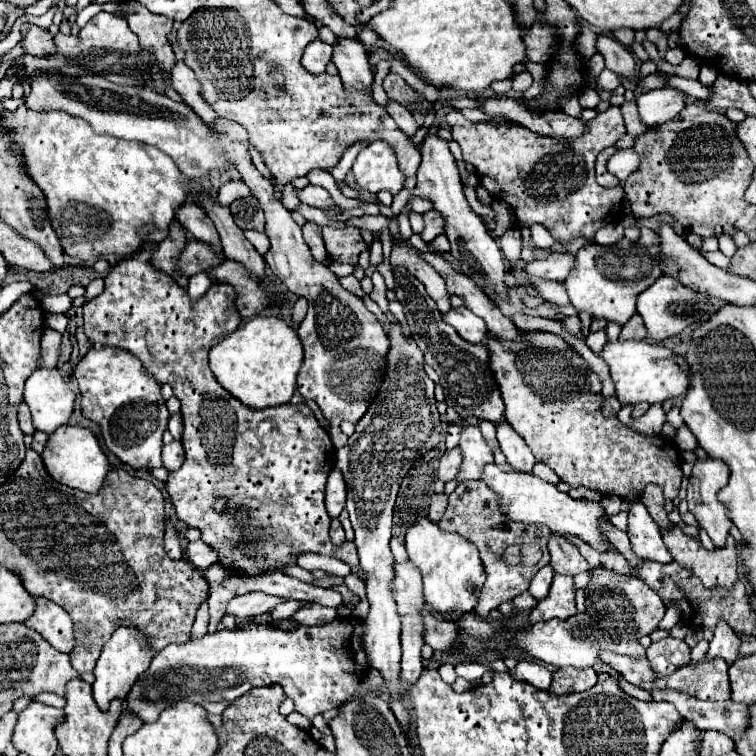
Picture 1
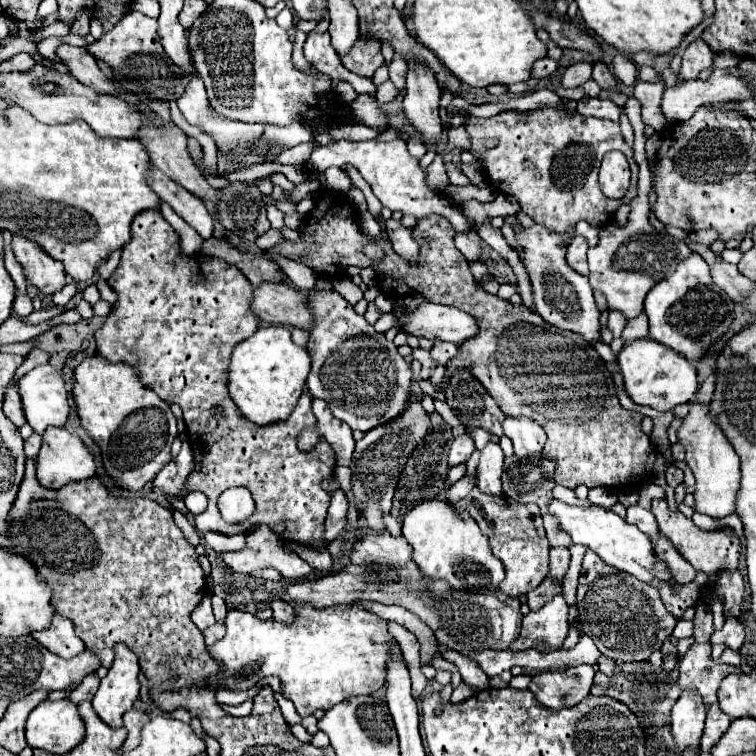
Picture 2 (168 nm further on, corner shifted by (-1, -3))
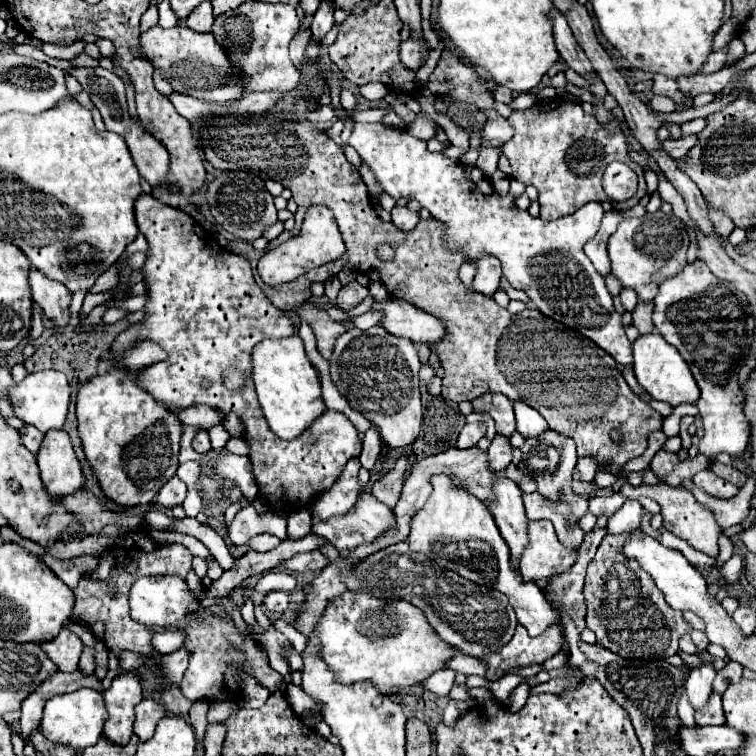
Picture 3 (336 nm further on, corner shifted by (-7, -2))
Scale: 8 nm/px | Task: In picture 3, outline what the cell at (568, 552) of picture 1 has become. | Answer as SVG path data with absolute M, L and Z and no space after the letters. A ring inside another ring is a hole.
M548 429L546 433L542 433L536 439L526 439L522 451L522 463L520 463L520 471L530 471L532 475L536 475L538 481L538 493L542 493L546 499L552 501L566 501L572 509L570 521L578 521L586 511L588 511L588 501L578 497L572 491L572 469L578 461L578 453L576 453L576 443L570 437L564 437L552 429ZM558 491L564 491L562 497L558 497Z

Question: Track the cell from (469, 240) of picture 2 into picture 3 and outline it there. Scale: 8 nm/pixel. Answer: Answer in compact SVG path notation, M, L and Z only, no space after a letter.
M484 257L476 263L476 267L478 267L478 273L472 281L472 289L492 297L500 287L500 279L502 279L500 261L496 261L496 257Z

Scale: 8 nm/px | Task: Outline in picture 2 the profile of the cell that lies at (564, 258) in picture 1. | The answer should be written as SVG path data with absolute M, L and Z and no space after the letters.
M576 236L576 238L570 242L568 250L566 250L566 262L568 262L568 266L570 266L574 272L584 274L584 276L588 274L586 250L588 250L588 244L586 244L586 238L582 238L582 236Z

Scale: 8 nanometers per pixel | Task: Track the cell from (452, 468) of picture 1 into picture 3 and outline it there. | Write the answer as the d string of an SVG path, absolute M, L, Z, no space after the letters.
M466 423L464 429L458 435L458 447L460 449L470 449L474 447L482 437L486 435L486 425L484 423Z

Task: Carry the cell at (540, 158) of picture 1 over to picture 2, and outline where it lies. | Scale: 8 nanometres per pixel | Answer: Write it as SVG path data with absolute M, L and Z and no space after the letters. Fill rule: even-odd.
M550 106L520 114L500 112L492 118L470 118L466 132L472 142L470 150L482 156L480 164L488 174L488 182L492 182L494 188L508 182L508 196L518 200L522 212L556 234L566 234L580 220L602 228L602 224L610 222L614 212L634 196L628 192L620 200L610 200L598 188L598 168L606 152L622 150L628 158L634 156L618 122L585 117L578 112L566 116L564 108ZM490 138L498 142L494 148L484 146ZM560 164L566 172L560 172Z

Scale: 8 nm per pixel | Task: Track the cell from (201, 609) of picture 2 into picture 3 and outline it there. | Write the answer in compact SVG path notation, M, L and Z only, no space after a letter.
M156 631L152 635L152 647L158 653L172 653L182 647L182 635L172 633L172 631Z

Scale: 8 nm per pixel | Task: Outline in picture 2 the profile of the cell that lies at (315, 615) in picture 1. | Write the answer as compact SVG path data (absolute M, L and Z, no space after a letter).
M274 598L274 600L270 602L270 606L272 606L272 610L274 610L274 620L278 620L278 622L282 622L282 624L292 624L292 622L296 622L296 610L294 610L288 602Z

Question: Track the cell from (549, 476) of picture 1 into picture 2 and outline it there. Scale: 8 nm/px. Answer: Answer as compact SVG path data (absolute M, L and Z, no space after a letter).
M557 485L553 489L552 493L554 498L558 498L559 500L566 502L566 504L576 506L590 506L590 504L592 504L592 502L589 501L588 499L586 500L578 499L573 490L570 490L560 485Z

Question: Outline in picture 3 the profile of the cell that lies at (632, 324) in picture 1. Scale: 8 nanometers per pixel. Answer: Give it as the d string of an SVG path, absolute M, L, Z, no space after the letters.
M638 301L636 309L632 311L632 323L640 331L640 335L646 335L646 333L654 331L652 311L654 311L654 303L652 301Z

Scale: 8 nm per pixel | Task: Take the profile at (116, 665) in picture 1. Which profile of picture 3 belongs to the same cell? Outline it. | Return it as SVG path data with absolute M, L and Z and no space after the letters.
M124 673L124 675L118 675L110 689L104 691L104 703L106 703L106 709L110 713L106 725L104 725L104 737L114 743L114 745L126 745L132 737L132 725L134 725L134 707L142 701L142 693L140 693L140 679L134 675L134 673Z

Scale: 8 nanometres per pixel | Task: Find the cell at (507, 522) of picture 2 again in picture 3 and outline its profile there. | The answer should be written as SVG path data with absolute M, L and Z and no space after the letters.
M546 519L528 523L530 547L520 559L520 573L524 581L536 581L564 573L576 563L578 547L566 547L558 541L554 525Z

